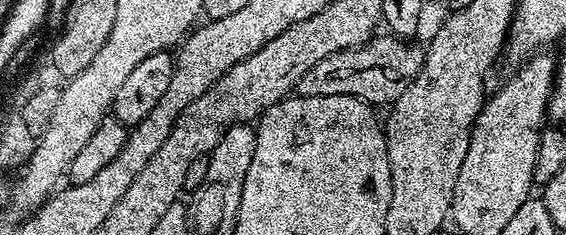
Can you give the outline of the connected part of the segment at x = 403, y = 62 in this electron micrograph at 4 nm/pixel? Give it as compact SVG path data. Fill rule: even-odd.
M379 34L360 48L346 48L343 52L329 54L321 58L313 70L301 74L294 91L300 96L355 96L372 106L390 106L397 97L405 94L409 82L415 79L423 65L424 49L411 43L415 42ZM383 72L387 76L383 76Z

